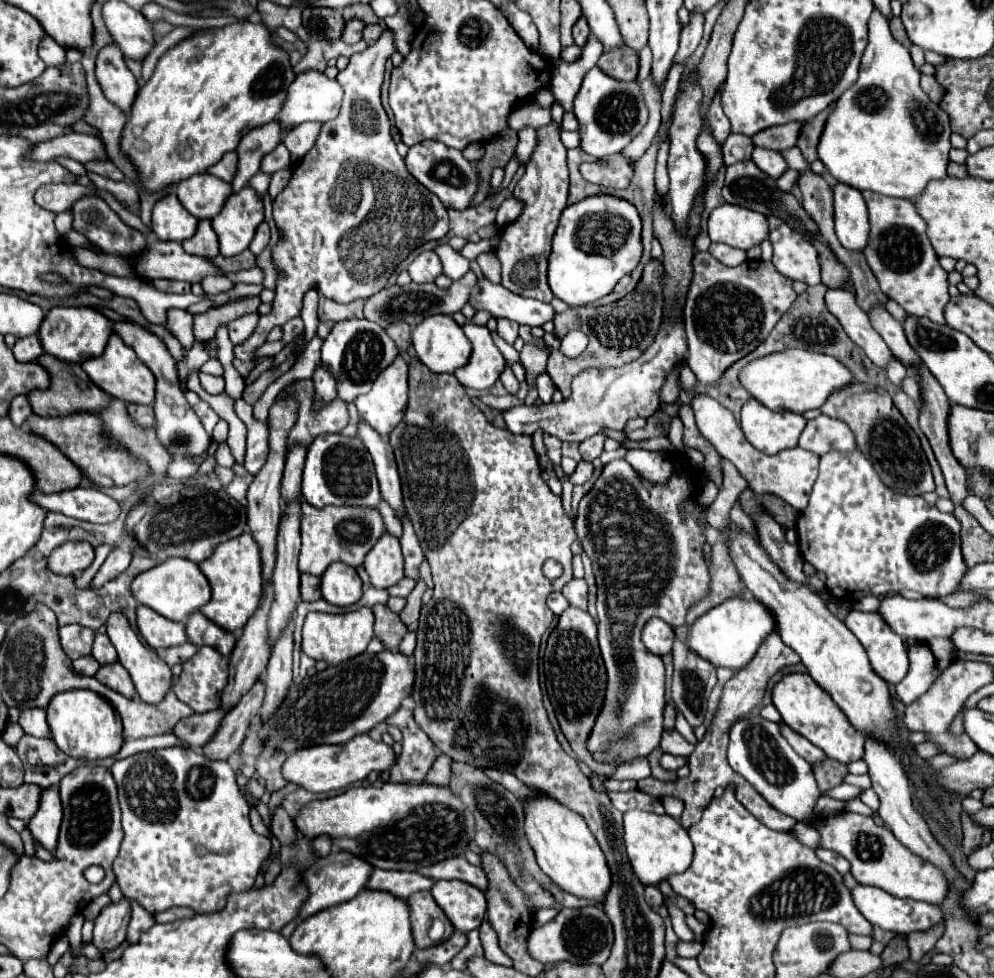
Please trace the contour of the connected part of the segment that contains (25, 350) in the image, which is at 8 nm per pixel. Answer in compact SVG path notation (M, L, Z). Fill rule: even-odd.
M30 335L30 337L22 337L14 343L12 347L14 351L14 357L18 361L36 361L44 351L42 351L42 345L38 341L36 335Z

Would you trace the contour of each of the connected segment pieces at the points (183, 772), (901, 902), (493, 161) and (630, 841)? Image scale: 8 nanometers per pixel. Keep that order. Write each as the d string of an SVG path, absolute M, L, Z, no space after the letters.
M166 747L166 749L136 753L132 757L126 757L122 761L116 761L110 771L112 771L114 781L118 785L118 799L120 799L120 809L122 809L124 841L122 841L120 853L118 853L116 861L114 861L114 873L116 873L116 881L118 881L124 897L138 901L150 913L166 911L166 909L170 909L174 905L190 907L194 911L218 911L218 909L222 909L226 905L226 897L230 893L246 891L246 889L250 889L254 885L254 879L258 875L258 869L260 869L262 861L270 855L272 845L270 845L270 839L268 837L262 837L262 835L258 835L258 833L252 831L250 819L248 819L250 805L242 797L242 793L240 793L240 789L236 785L236 773L234 773L234 769L226 761L210 761L210 759L202 757L202 753L192 751L192 749L186 749L186 747Z
M858 885L856 889L852 889L852 899L854 905L858 907L858 911L874 925L874 927L882 927L886 931L894 931L900 935L908 935L912 931L924 931L930 925L940 923L946 915L942 911L942 907L938 905L930 905L924 901L914 901L914 899L898 899L878 887L866 887L866 885Z
M504 129L502 133L498 133L492 141L486 143L486 153L484 157L476 163L476 167L480 169L480 177L482 177L482 185L480 191L476 193L472 205L482 203L488 197L488 189L490 189L490 175L494 167L506 167L506 163L510 161L510 157L514 155L518 143L518 135L514 129Z
M646 811L624 813L624 843L630 865L642 885L658 885L670 875L686 871L692 863L692 841L688 831L682 829L682 825L670 815L656 815Z

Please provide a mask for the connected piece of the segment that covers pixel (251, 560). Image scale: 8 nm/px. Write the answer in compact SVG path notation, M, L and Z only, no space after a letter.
M244 533L242 537L234 541L226 541L218 545L218 549L214 551L214 557L208 557L206 561L202 561L200 569L212 587L212 599L200 609L200 613L228 633L242 629L258 607L258 593L262 593L258 545L254 545L252 537Z

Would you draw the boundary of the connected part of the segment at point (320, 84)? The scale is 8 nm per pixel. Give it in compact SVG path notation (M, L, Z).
M306 71L296 75L294 83L290 85L290 93L282 113L278 113L278 121L282 127L304 123L304 121L318 121L326 123L336 119L340 113L342 101L342 87L338 81L328 79L320 71Z

